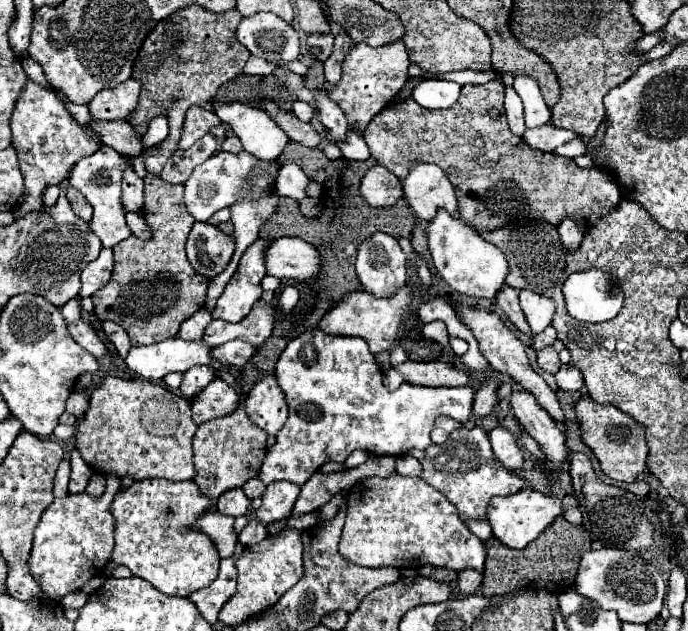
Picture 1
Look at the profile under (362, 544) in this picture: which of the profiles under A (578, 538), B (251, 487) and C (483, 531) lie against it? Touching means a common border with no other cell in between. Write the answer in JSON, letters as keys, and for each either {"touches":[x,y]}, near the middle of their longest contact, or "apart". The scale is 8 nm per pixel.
{"A":{"touches":[485,556]},"B":"apart","C":{"touches":[474,534]}}

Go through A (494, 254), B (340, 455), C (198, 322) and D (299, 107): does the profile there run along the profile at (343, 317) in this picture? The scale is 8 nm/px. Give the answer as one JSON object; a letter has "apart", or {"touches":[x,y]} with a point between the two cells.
{"A":"apart","B":{"touches":[348,335]},"C":"apart","D":"apart"}

